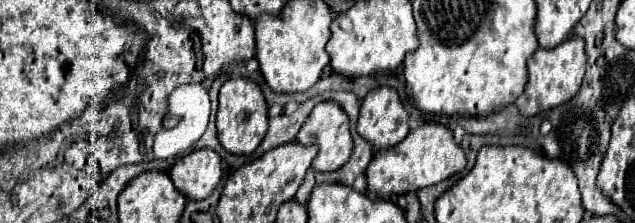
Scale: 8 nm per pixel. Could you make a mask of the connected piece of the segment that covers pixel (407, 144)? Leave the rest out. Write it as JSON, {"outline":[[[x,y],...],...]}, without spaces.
{"outline":[[[425,123],[409,131],[409,135],[395,147],[381,149],[375,153],[371,165],[367,167],[367,189],[379,197],[391,197],[393,193],[403,195],[407,191],[417,191],[431,187],[465,167],[465,153],[461,145],[455,143],[451,129],[439,123]]]}

